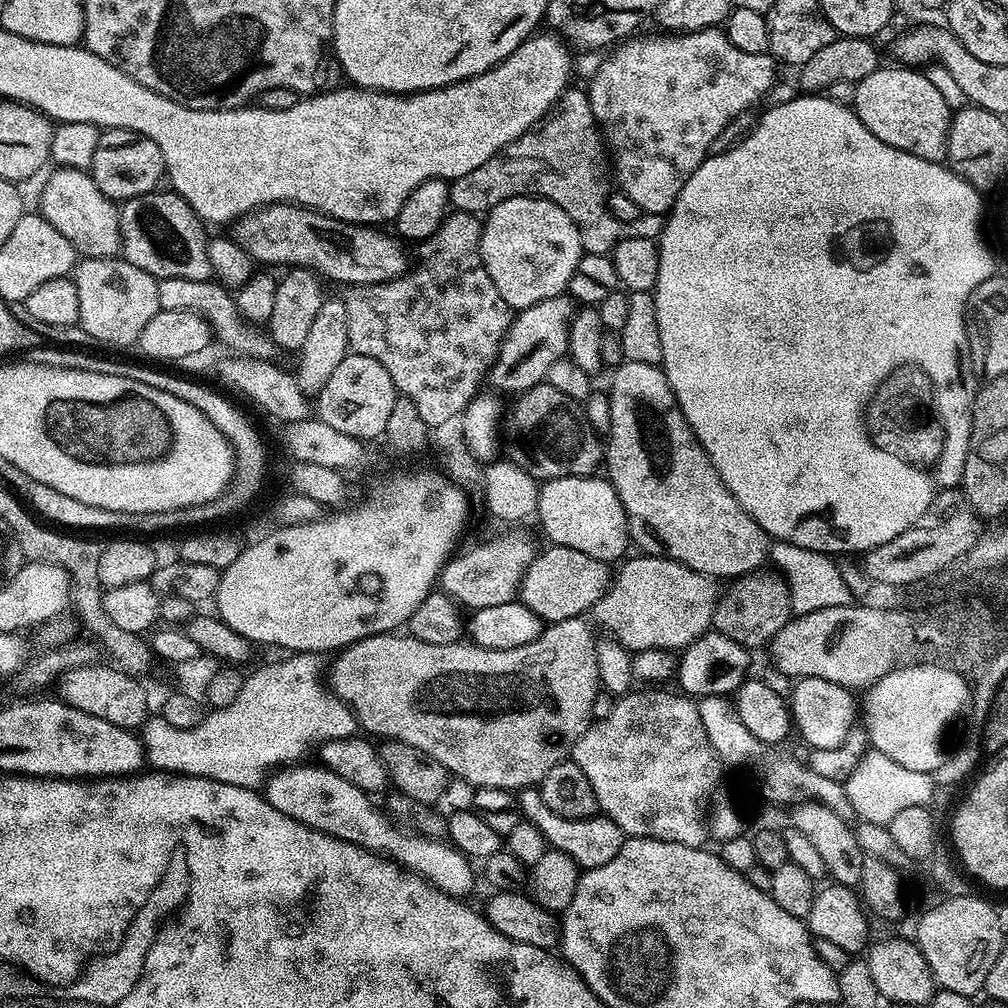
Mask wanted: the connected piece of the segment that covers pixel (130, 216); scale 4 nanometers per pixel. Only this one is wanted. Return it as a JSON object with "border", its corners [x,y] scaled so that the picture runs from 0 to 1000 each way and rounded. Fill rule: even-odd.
{"border":[[[159,189],[134,194],[118,203],[122,257],[137,264],[137,268],[145,268],[145,272],[154,274],[156,279],[165,276],[211,277],[206,255],[207,235],[202,234],[203,219],[192,212],[190,205],[177,191]]]}

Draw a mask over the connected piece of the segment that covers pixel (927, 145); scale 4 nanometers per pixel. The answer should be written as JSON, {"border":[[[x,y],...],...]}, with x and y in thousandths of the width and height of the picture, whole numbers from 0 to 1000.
{"border":[[[880,65],[870,67],[867,73],[850,82],[847,110],[855,125],[859,125],[867,137],[875,137],[879,145],[887,145],[899,153],[926,161],[936,160],[939,156],[945,110],[916,70]]]}

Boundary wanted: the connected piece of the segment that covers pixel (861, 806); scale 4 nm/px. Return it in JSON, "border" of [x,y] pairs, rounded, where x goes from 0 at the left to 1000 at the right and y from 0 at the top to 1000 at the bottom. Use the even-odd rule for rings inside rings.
{"border":[[[861,744],[857,751],[854,749],[850,753],[849,763],[841,771],[839,781],[844,805],[849,805],[854,814],[880,815],[887,812],[887,808],[900,804],[903,800],[922,801],[931,779],[926,767],[903,764],[887,756],[887,752],[879,752],[879,748]]]}

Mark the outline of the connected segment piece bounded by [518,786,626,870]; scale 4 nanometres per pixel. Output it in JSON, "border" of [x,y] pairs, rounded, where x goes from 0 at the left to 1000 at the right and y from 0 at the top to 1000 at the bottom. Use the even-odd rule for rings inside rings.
{"border":[[[535,781],[517,782],[514,786],[514,805],[523,816],[526,816],[540,828],[545,841],[553,841],[558,847],[565,847],[571,858],[577,862],[601,859],[613,843],[617,843],[620,835],[619,824],[605,811],[592,808],[576,813],[558,812],[558,808],[550,808],[546,800],[536,791]]]}

